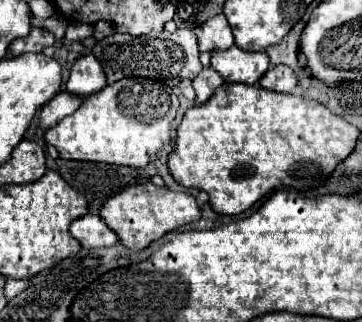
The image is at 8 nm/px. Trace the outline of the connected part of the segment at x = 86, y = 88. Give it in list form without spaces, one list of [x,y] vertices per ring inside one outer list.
[[[94,55],[80,57],[72,69],[70,79],[66,83],[66,91],[76,97],[88,97],[92,93],[98,93],[106,85],[106,75],[102,73],[102,67],[98,65]]]

